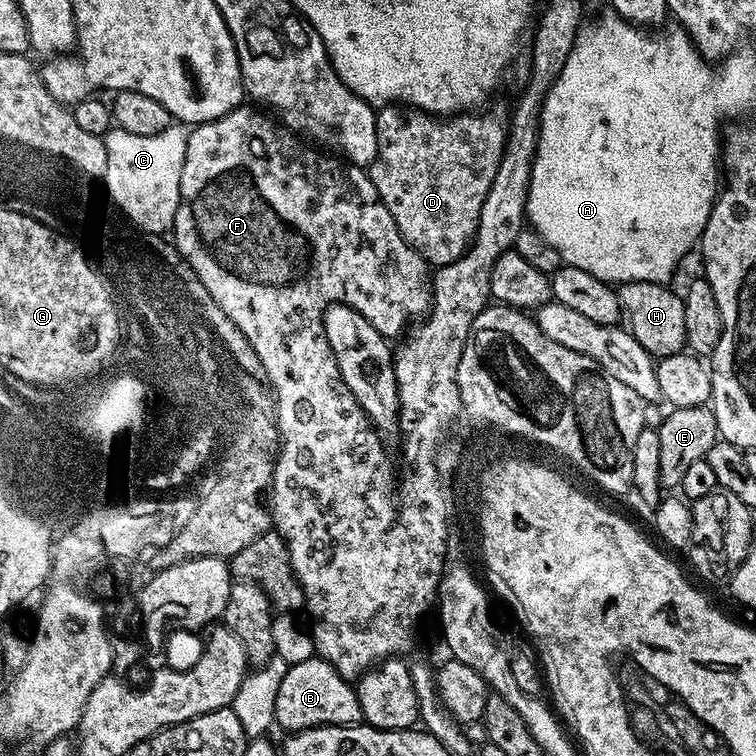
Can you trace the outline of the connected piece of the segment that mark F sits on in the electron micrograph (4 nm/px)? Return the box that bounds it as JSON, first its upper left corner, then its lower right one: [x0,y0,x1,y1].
[170,107,432,480]

